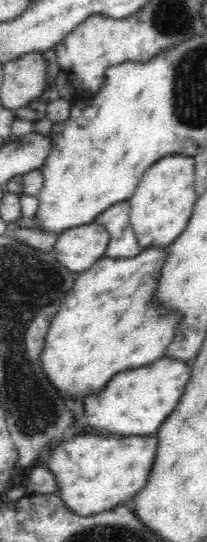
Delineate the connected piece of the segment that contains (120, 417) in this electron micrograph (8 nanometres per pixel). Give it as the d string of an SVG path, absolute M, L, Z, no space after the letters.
M164 357L148 365L126 370L110 377L108 389L98 395L90 393L83 402L84 415L94 429L114 431L118 436L149 436L156 434L162 421L174 412L175 406L190 379L190 363Z

